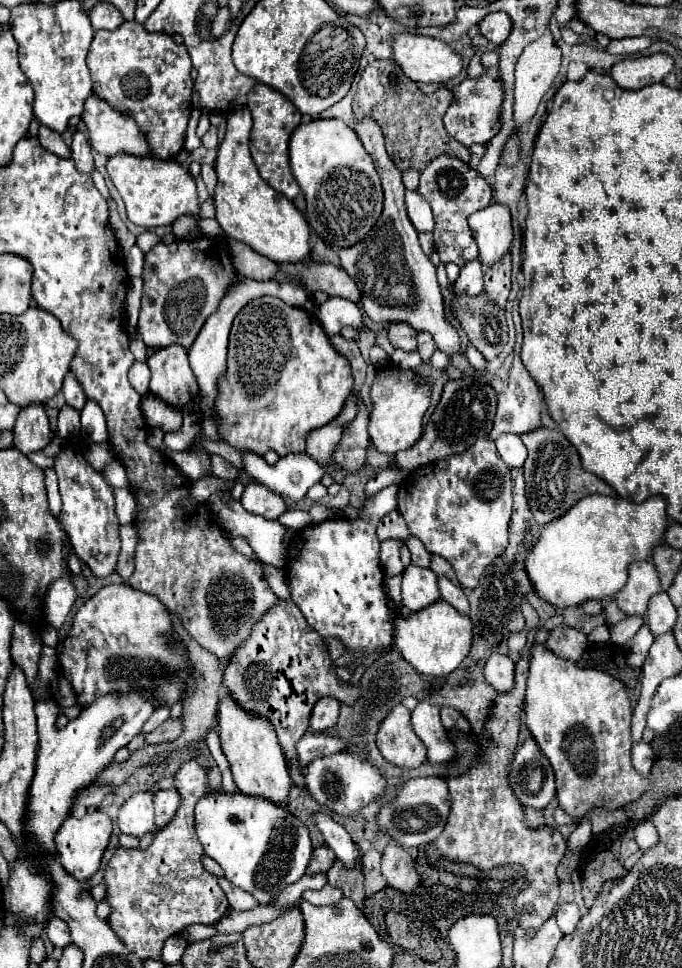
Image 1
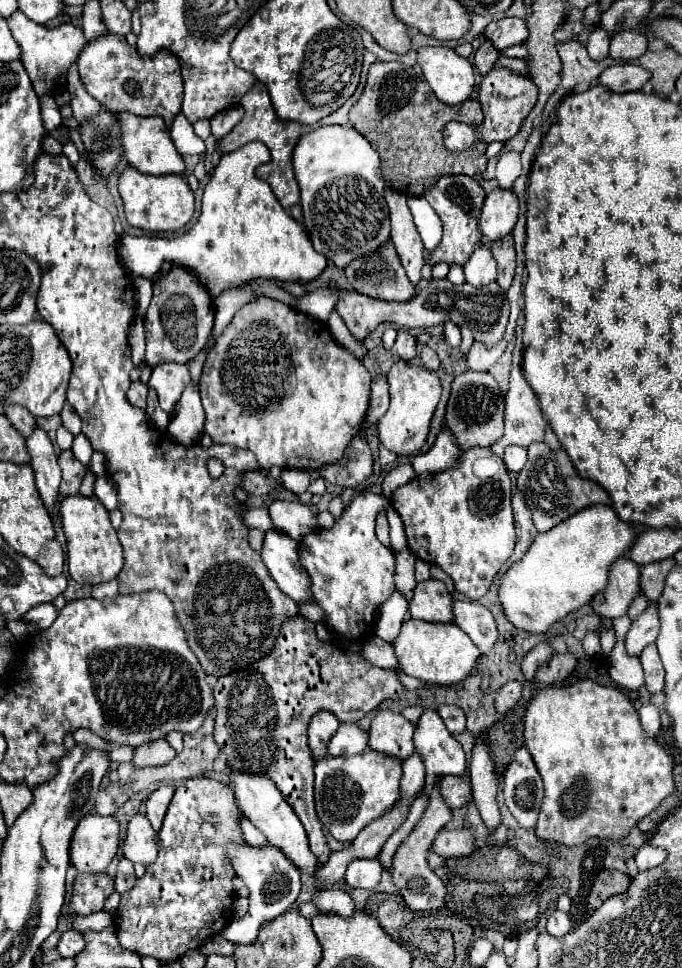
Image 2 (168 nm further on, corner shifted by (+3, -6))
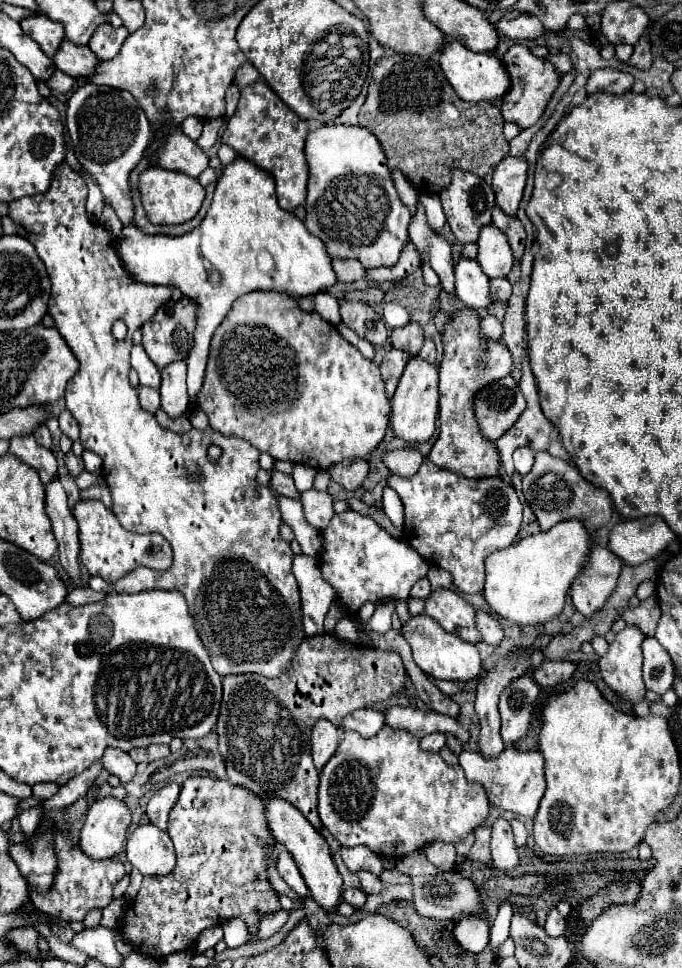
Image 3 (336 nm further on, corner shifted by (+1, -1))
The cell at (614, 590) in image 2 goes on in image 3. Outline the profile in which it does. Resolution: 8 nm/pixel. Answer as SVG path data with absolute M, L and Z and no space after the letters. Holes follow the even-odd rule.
M591 547L589 561L579 573L579 579L571 583L569 595L575 609L585 617L599 611L615 591L621 567L623 563L607 547Z

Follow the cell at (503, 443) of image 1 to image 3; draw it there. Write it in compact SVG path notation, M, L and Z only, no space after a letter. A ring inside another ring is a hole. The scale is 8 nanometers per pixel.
M519 447L515 453L513 453L513 461L515 461L515 469L519 475L527 475L533 467L533 461L535 461L535 453L527 447Z

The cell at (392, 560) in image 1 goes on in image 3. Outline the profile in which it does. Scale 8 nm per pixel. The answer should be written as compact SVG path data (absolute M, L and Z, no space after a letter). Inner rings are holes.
M385 487L383 491L383 511L395 527L403 527L403 503L391 487Z

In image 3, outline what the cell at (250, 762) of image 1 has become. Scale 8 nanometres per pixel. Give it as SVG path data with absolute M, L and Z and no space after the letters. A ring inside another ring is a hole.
M267 799L267 821L271 827L273 837L283 843L287 847L287 851L293 855L305 883L309 889L309 895L319 903L321 909L325 909L329 915L337 913L337 907L341 905L343 897L341 897L341 875L331 859L329 853L329 845L327 841L321 837L321 833L303 817L303 813L299 813L291 803L283 801L283 799Z

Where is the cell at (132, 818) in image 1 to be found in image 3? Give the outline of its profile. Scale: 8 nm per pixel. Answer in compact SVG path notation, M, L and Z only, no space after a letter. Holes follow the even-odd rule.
M151 823L133 831L125 853L141 875L169 875L175 869L175 849L169 835Z

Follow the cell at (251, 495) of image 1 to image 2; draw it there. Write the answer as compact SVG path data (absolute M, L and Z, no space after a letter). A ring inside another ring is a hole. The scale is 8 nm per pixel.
M273 500L267 506L267 510L269 510L269 516L271 516L275 528L281 528L281 532L287 532L297 542L303 540L305 534L309 534L317 528L315 514L299 502Z

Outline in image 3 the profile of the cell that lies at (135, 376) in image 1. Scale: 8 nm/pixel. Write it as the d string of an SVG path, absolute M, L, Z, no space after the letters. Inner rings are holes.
M139 387L139 403L145 411L155 413L159 409L159 391L157 389L147 389Z

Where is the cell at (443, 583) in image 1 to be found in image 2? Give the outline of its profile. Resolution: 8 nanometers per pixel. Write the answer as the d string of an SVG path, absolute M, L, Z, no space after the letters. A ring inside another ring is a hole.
M453 600L455 624L479 646L481 652L487 652L497 640L497 628L491 612L479 602Z

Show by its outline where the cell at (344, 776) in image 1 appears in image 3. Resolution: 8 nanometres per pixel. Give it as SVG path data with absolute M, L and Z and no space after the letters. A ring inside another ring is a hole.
M385 725L383 731L373 737L361 737L355 731L345 731L341 735L335 755L321 773L317 811L321 823L341 843L341 847L365 845L381 857L401 859L433 841L463 841L487 819L489 801L481 783L465 779L461 765L447 765L439 753L423 751L409 731Z

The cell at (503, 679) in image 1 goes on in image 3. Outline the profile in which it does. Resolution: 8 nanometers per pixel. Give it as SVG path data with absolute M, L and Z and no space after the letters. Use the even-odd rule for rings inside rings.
M527 675L519 677L509 687L503 689L499 699L499 715L501 715L501 735L507 747L527 735L537 697L539 697L539 685Z

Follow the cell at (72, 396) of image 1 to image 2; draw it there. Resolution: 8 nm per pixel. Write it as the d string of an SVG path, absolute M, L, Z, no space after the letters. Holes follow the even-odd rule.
M69 404L63 406L61 410L61 420L63 420L63 426L73 434L77 436L81 432L81 418L77 416L77 412L73 412L73 408L69 408Z

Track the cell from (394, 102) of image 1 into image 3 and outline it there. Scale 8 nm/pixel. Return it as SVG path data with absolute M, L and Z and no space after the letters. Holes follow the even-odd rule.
M391 55L377 59L367 99L359 113L359 125L369 129L381 143L383 153L389 159L389 169L399 169L407 177L407 181L419 191L419 195L439 195L451 183L451 171L463 169L471 171L479 177L489 173L491 167L509 155L509 141L503 137L503 115L495 103L477 101L467 103L455 95L451 85L443 79L437 57L425 59L419 55Z

